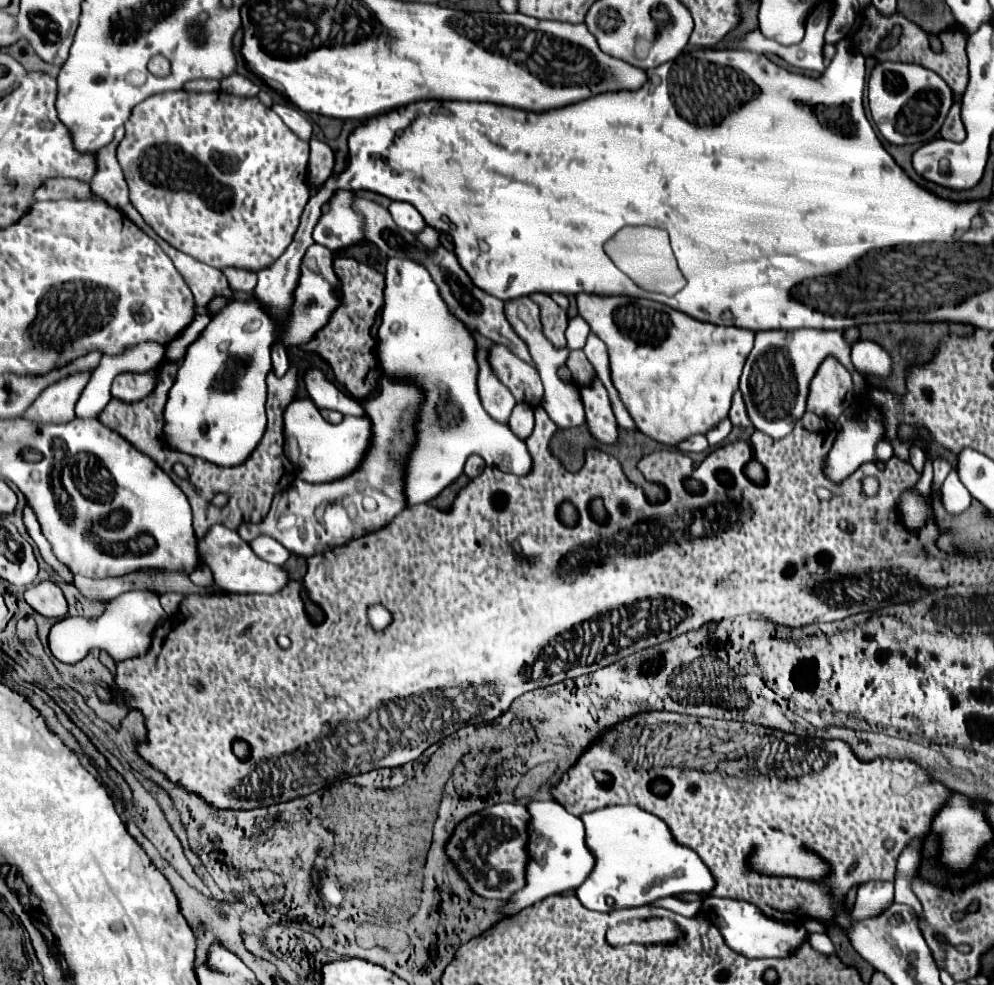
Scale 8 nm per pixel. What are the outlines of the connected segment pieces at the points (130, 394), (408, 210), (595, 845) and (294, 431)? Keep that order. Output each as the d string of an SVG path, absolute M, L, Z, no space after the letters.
M162 359L162 363L156 365L152 371L144 371L144 373L120 373L112 383L112 397L124 403L136 403L148 397L158 383L160 367L164 363L166 359Z
M392 201L388 209L390 209L390 213L392 213L396 225L402 227L402 229L406 229L406 231L410 231L412 235L418 235L418 233L426 227L422 215L420 215L420 213L416 211L416 207L412 207L410 203Z
M636 805L596 809L580 819L586 829L584 841L588 841L588 849L592 855L596 855L592 875L588 875L588 879L576 889L576 897L588 909L610 911L610 907L604 903L606 897L616 901L614 909L628 909L678 893L706 895L716 885L702 859L690 847L676 843L662 819Z
M294 399L284 411L284 447L298 447L296 475L308 483L330 483L352 473L368 449L372 425L368 417L344 417L342 423L334 425L324 421L312 399Z

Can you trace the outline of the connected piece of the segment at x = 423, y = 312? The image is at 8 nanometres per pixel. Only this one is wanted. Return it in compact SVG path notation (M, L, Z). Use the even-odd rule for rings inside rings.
M390 259L386 267L386 305L378 331L378 359L388 375L412 379L426 391L426 403L418 425L418 443L412 449L406 469L408 505L434 499L462 475L470 455L480 455L486 465L498 467L500 471L526 475L532 467L526 443L518 439L508 425L488 417L480 405L476 391L476 345L466 325L448 311L436 283L424 267L410 259Z

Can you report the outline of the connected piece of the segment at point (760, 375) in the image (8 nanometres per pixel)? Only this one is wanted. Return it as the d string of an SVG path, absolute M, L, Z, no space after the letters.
M758 331L754 349L748 355L740 377L740 391L744 395L744 403L754 427L774 439L786 437L794 429L794 423L806 411L808 385L816 369L820 367L822 359L830 355L836 357L850 371L854 394L864 395L866 379L854 368L850 354L851 346L844 341L842 331Z

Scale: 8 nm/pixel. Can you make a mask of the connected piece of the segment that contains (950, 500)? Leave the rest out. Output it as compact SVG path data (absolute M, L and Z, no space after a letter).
M952 471L952 473L950 473L950 479L946 479L946 483L942 483L940 495L942 495L942 505L944 505L944 509L946 509L950 515L960 515L960 513L964 513L964 511L970 507L970 503L972 503L972 495L970 495L968 489L960 483L956 471Z

